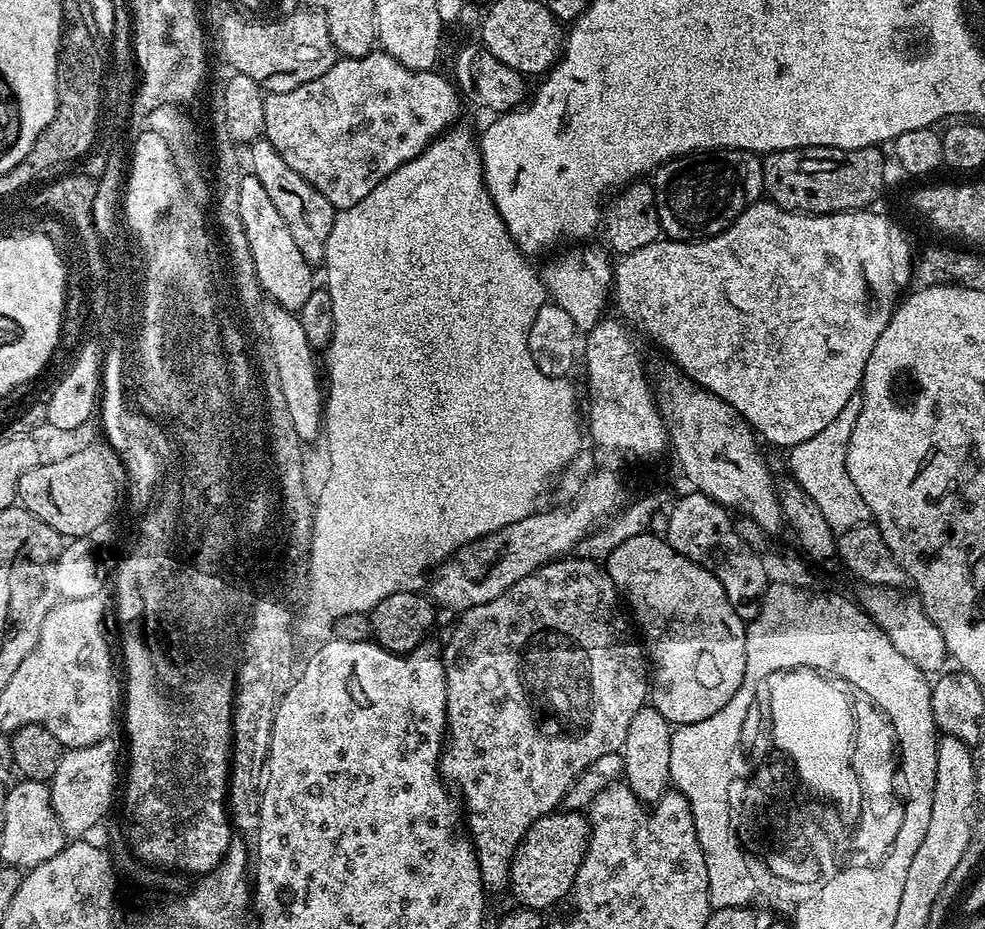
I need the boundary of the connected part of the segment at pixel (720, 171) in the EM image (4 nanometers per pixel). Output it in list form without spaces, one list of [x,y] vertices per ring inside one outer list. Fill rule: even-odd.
[[[717,148],[715,150],[701,150],[691,152],[689,156],[675,156],[673,160],[667,160],[665,164],[661,164],[651,177],[650,183],[654,194],[656,195],[656,209],[658,210],[658,218],[660,219],[660,231],[667,239],[670,240],[707,240],[710,236],[717,236],[720,232],[724,232],[736,221],[738,214],[742,214],[742,210],[746,210],[750,204],[755,204],[761,199],[764,192],[764,166],[761,157],[754,152],[746,150],[738,150],[737,148]]]

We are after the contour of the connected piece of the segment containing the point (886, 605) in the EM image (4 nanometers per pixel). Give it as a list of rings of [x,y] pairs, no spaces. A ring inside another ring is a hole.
[[[864,586],[861,589],[860,596],[858,595],[859,607],[869,621],[889,638],[894,649],[921,672],[939,673],[948,660],[945,640],[938,634],[934,622],[930,622],[919,599],[912,594],[908,597],[899,596],[899,591],[879,586]]]

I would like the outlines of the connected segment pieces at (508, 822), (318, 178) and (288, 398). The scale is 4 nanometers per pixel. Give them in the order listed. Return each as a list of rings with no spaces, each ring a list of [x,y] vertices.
[[[561,558],[552,561],[551,564],[543,564],[537,572],[522,578],[522,582],[514,582],[510,590],[498,594],[498,598],[482,602],[482,606],[467,608],[466,611],[459,613],[457,620],[460,621],[453,626],[448,641],[442,644],[442,659],[446,670],[448,731],[444,738],[444,751],[440,754],[440,775],[445,781],[453,785],[456,783],[460,787],[458,796],[466,813],[466,832],[480,863],[482,882],[488,890],[508,888],[508,871],[516,848],[524,841],[526,830],[530,830],[535,820],[557,811],[563,805],[560,803],[563,802],[564,795],[571,790],[572,783],[591,764],[598,763],[603,756],[608,756],[611,752],[619,753],[623,749],[626,729],[630,727],[631,719],[634,718],[634,714],[638,714],[640,708],[645,707],[650,696],[650,672],[646,667],[646,656],[630,627],[629,617],[622,607],[622,597],[617,592],[614,582],[607,571],[601,565],[599,568],[594,561],[572,559]]]
[[[373,50],[364,56],[337,59],[336,64],[330,66],[330,70],[326,70],[326,74],[322,74],[322,78],[314,78],[314,82],[302,82],[302,86],[296,87],[295,90],[269,92],[265,95],[262,106],[263,139],[268,140],[270,146],[274,146],[274,150],[278,150],[278,154],[282,154],[286,166],[290,166],[295,172],[302,174],[302,178],[306,178],[306,182],[310,182],[310,186],[314,186],[314,190],[318,190],[318,194],[322,194],[322,198],[326,198],[326,202],[330,202],[333,208],[337,210],[349,208],[362,202],[362,198],[366,198],[366,194],[370,194],[370,190],[374,190],[374,186],[378,186],[378,182],[382,182],[390,174],[394,174],[394,170],[398,170],[398,166],[402,166],[413,160],[418,154],[422,154],[422,150],[426,150],[426,146],[431,144],[437,136],[453,127],[455,120],[452,119],[460,112],[462,96],[456,84],[447,75],[446,77],[439,76],[438,73],[439,71],[436,70],[426,72],[410,70],[406,66],[402,66],[402,62],[390,58],[390,54],[386,54],[382,50]]]
[[[264,302],[261,305],[262,319],[267,323],[267,334],[271,337],[275,365],[279,371],[279,385],[286,407],[291,408],[293,423],[301,436],[312,437],[324,426],[325,393],[322,391],[322,372],[316,369],[316,356],[306,333],[302,330],[297,313]]]

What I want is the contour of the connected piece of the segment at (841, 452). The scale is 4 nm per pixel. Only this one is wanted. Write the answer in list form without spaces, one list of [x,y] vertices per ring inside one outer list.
[[[855,395],[842,406],[842,414],[826,426],[826,430],[821,430],[819,434],[814,434],[814,438],[806,438],[798,446],[794,446],[787,453],[788,468],[791,479],[800,485],[802,490],[822,510],[822,518],[830,522],[833,530],[843,530],[845,528],[856,528],[860,524],[866,524],[871,521],[872,515],[862,502],[862,494],[850,482],[850,474],[846,470],[846,450],[850,446],[850,434],[854,430],[854,422],[860,413],[860,396]]]

